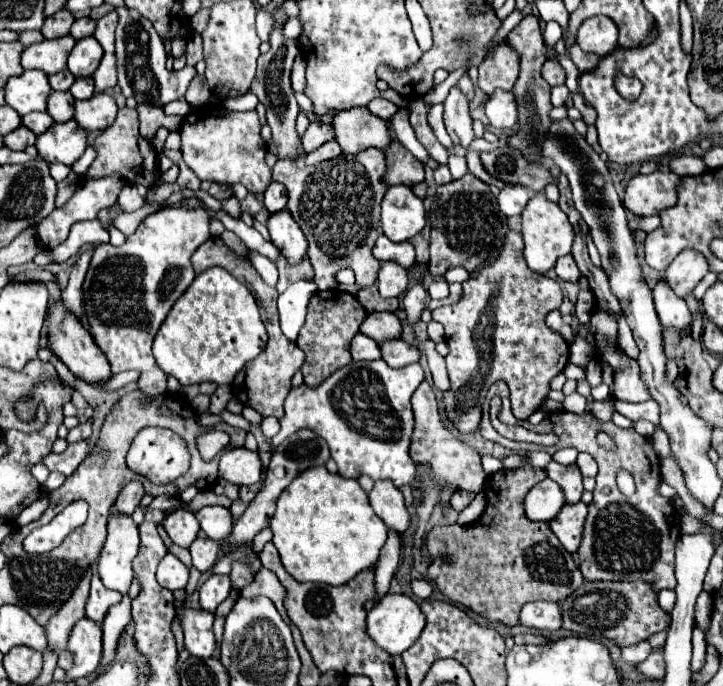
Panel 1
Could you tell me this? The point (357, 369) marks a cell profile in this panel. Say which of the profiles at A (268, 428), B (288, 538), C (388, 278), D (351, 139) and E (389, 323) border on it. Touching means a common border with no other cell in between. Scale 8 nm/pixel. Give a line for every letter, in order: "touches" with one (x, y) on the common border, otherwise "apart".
A: touches (279, 429)
B: touches (346, 477)
C: apart
D: apart
E: apart

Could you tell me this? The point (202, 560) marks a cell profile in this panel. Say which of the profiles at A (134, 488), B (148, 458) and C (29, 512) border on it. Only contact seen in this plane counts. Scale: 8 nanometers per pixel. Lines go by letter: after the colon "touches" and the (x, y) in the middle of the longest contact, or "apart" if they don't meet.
A: apart
B: apart
C: apart

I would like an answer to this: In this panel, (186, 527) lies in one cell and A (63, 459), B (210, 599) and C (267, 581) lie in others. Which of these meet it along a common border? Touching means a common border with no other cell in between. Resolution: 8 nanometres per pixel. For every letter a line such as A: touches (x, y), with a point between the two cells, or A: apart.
A: apart
B: apart
C: apart

